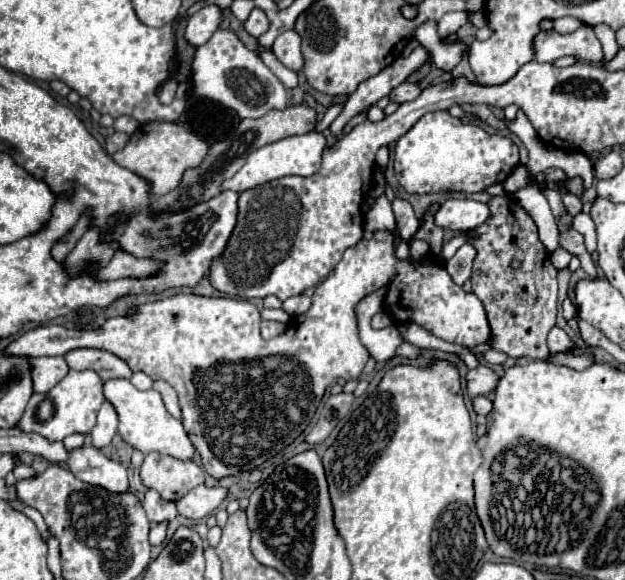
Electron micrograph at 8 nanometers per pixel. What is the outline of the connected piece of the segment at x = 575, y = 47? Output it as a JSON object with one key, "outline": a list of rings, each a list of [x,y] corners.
{"outline":[[[580,27],[570,35],[560,35],[554,29],[552,31],[540,31],[534,39],[536,47],[536,61],[540,63],[552,63],[560,57],[576,57],[578,61],[590,61],[600,63],[604,61],[604,51],[594,35],[592,27]]]}

